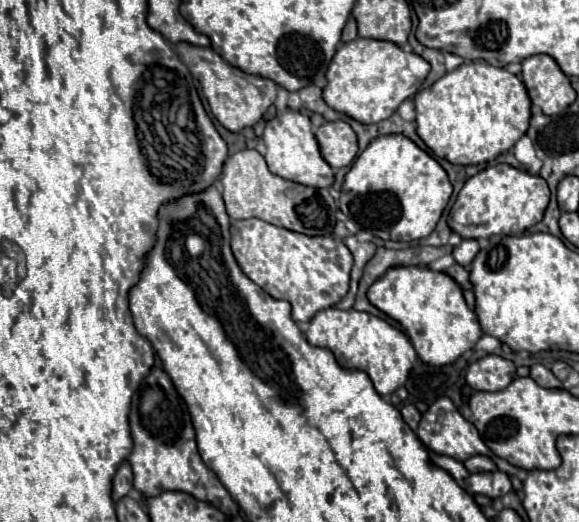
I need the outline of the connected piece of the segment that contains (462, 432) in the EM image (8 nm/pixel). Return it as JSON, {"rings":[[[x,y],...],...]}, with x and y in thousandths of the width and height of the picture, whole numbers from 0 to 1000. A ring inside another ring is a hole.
{"rings":[[[760,761],[760,764],[729,795],[729,807],[725,807],[725,818],[722,818],[718,830],[722,830],[725,845],[729,845],[743,864],[750,864],[750,868],[756,868],[756,872],[770,872],[770,875],[781,875],[781,879],[788,879],[788,883],[805,883],[805,879],[819,875],[819,872],[846,872],[846,875],[857,883],[857,891],[860,891],[864,902],[870,902],[870,906],[877,906],[877,910],[891,910],[891,895],[884,895],[884,891],[874,887],[870,879],[860,879],[860,875],[850,872],[850,864],[832,849],[832,841],[829,841],[822,818],[819,818],[812,807],[805,807],[805,803],[791,791],[791,784],[784,780],[784,772],[781,772],[774,761]]]}

